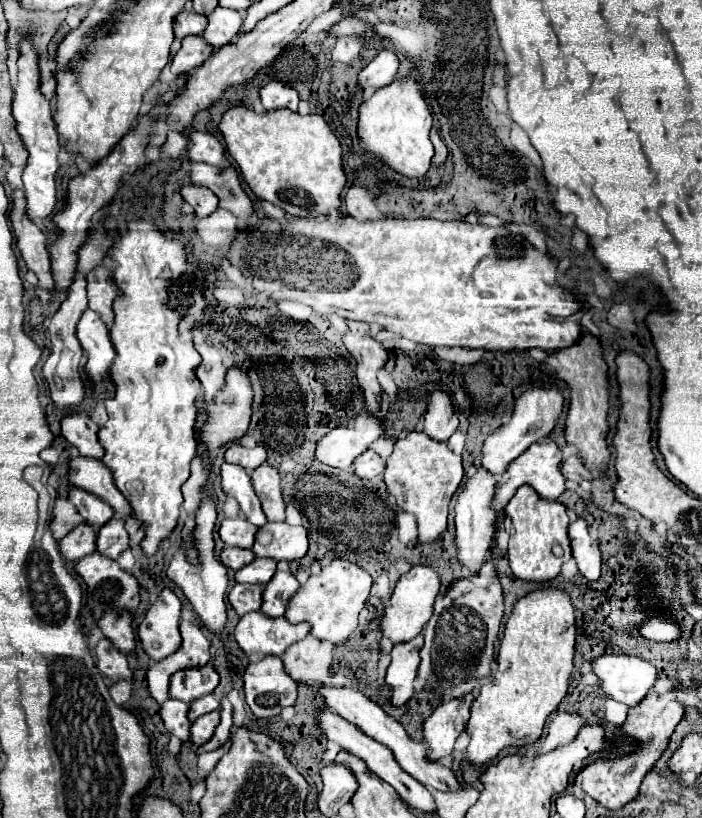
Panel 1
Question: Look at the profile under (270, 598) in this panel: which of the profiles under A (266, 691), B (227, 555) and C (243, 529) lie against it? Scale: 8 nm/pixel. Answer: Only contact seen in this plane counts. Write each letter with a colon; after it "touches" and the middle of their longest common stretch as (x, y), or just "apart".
A: apart
B: apart
C: apart

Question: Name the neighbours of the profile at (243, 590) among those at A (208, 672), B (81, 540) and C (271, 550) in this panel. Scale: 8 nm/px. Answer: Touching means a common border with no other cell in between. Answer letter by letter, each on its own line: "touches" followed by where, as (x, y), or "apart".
A: apart
B: apart
C: apart

